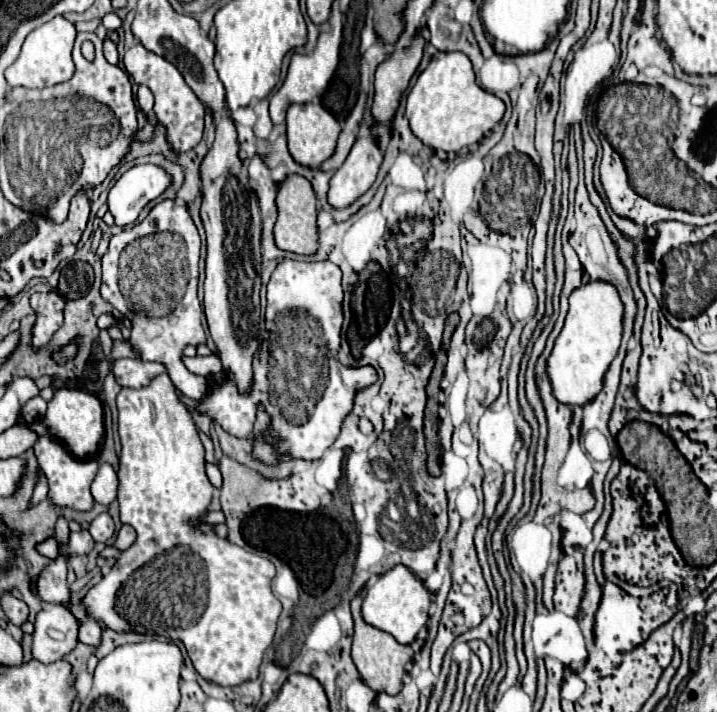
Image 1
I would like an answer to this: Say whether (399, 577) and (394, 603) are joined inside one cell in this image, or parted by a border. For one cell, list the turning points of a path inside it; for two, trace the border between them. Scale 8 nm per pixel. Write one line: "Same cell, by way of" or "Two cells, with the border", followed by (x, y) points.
Same cell, by way of (395, 590)

